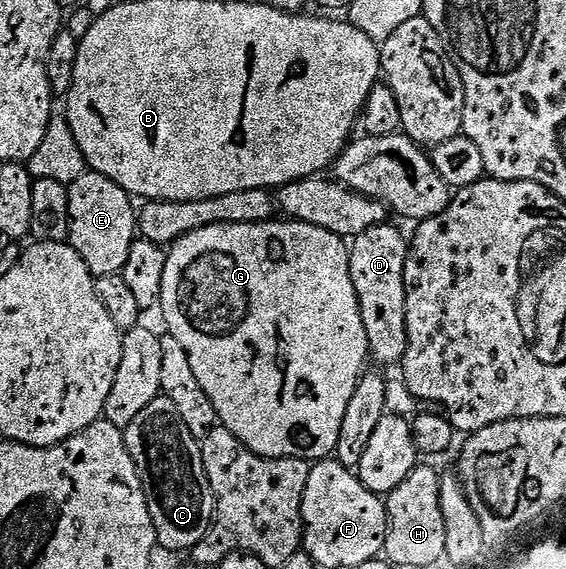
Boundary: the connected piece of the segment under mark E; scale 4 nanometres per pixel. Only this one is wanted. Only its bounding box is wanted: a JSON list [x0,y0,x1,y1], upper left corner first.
[69,172,137,278]

